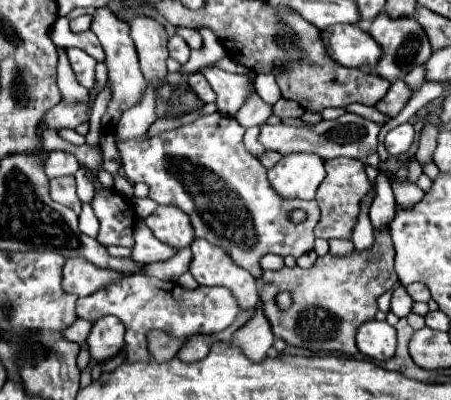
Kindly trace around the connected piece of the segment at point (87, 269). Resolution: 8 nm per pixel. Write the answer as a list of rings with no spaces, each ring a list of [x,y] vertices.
[[[71,257],[71,261],[67,261],[63,267],[63,289],[67,293],[85,297],[123,277],[127,277],[127,273],[115,273],[113,269],[99,269],[89,261],[83,261],[83,257]]]

